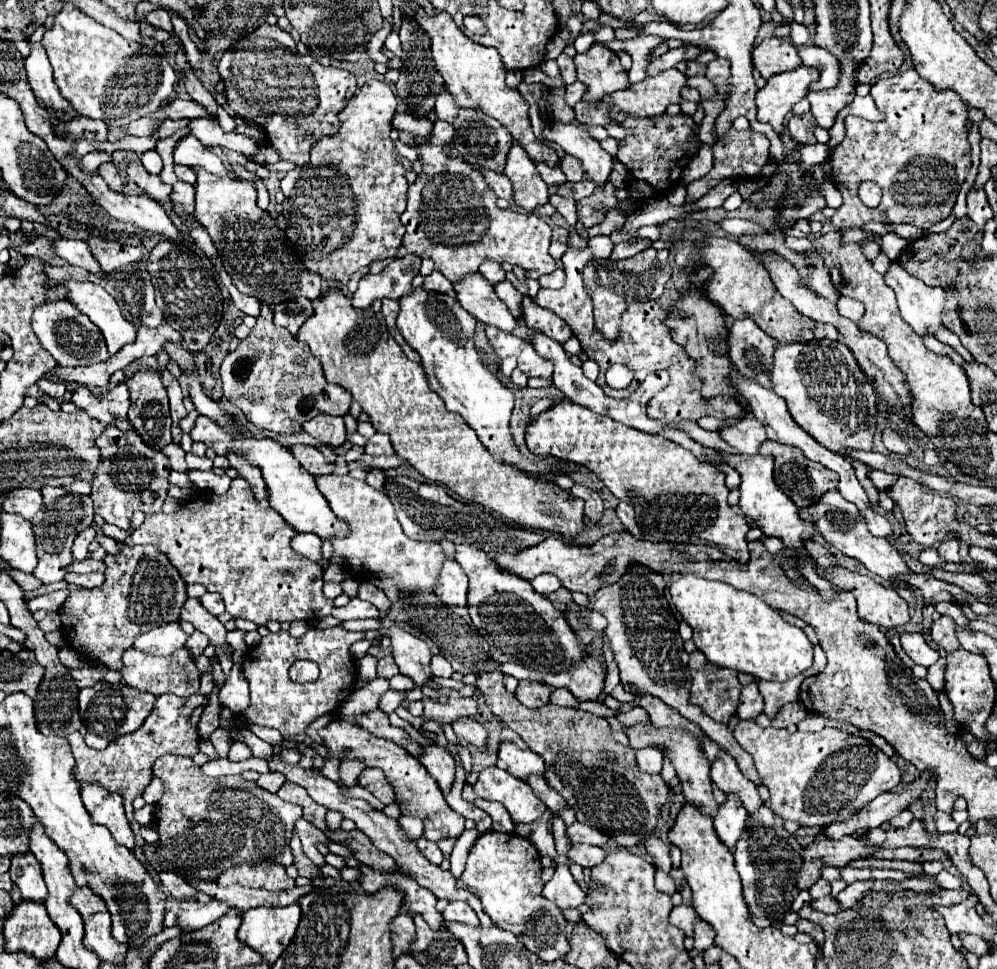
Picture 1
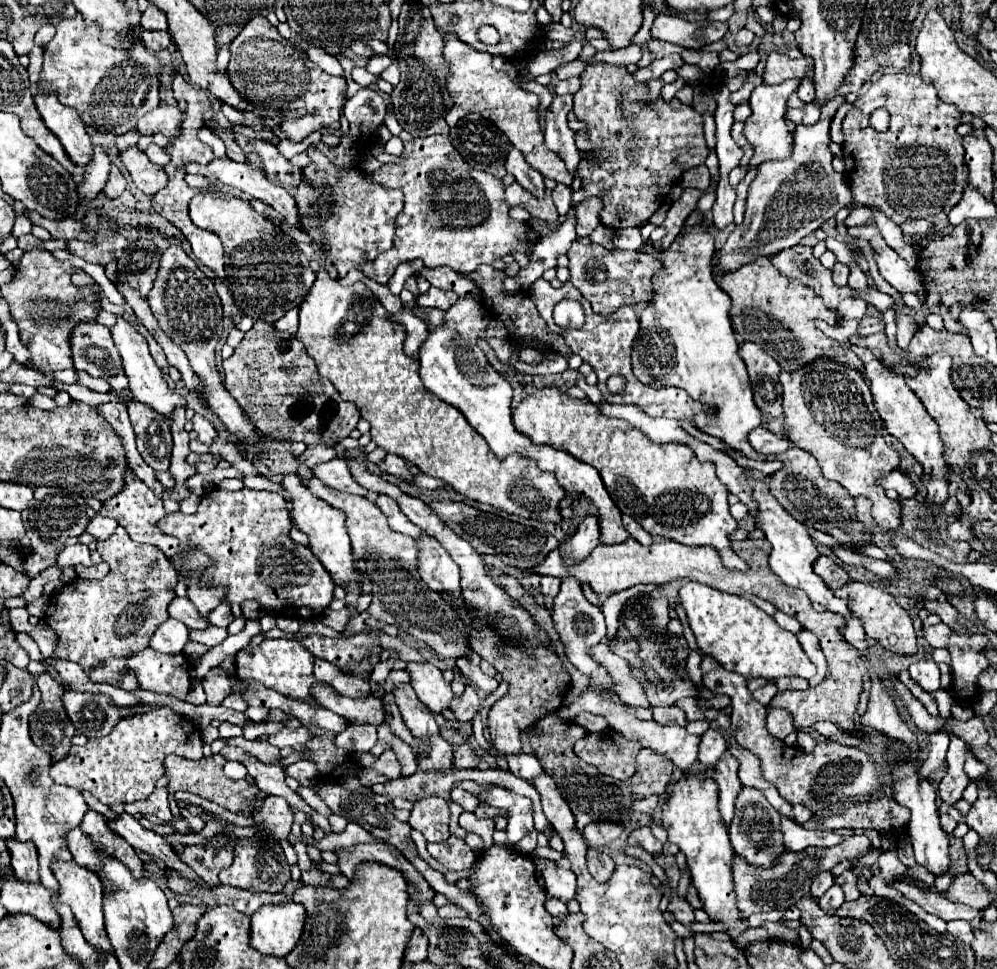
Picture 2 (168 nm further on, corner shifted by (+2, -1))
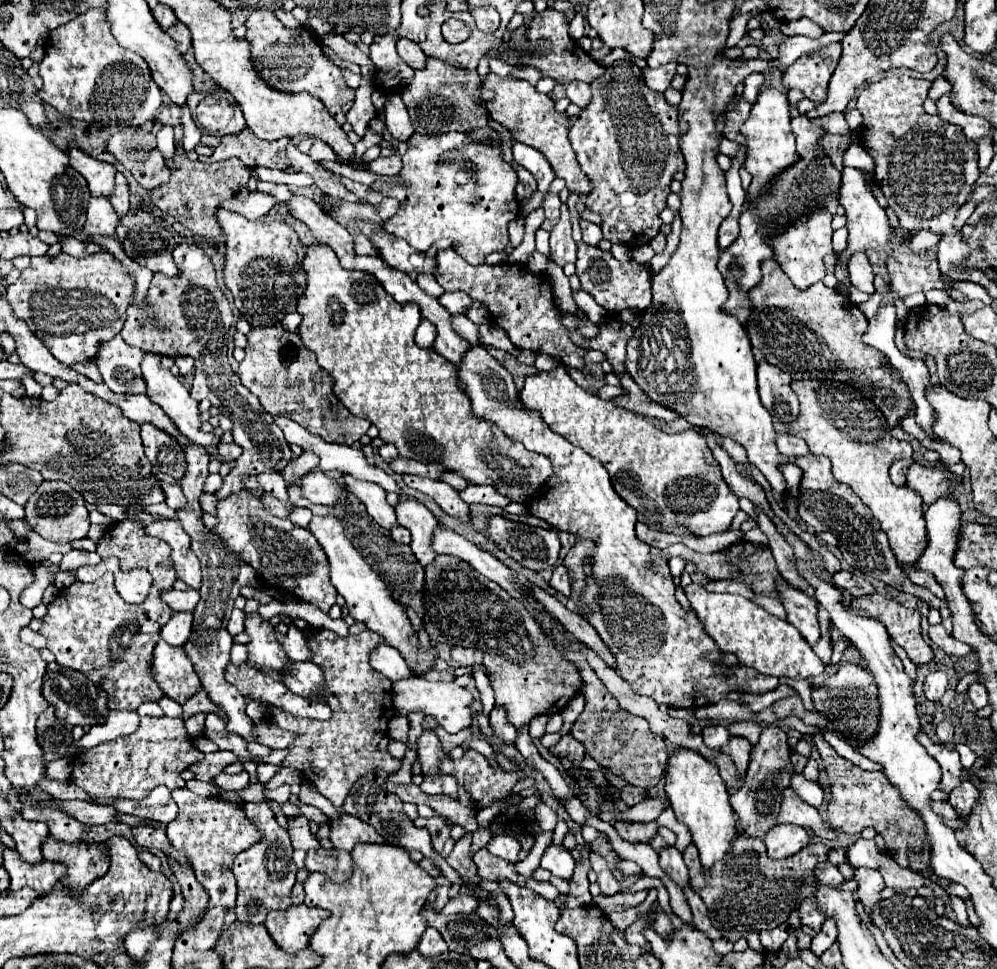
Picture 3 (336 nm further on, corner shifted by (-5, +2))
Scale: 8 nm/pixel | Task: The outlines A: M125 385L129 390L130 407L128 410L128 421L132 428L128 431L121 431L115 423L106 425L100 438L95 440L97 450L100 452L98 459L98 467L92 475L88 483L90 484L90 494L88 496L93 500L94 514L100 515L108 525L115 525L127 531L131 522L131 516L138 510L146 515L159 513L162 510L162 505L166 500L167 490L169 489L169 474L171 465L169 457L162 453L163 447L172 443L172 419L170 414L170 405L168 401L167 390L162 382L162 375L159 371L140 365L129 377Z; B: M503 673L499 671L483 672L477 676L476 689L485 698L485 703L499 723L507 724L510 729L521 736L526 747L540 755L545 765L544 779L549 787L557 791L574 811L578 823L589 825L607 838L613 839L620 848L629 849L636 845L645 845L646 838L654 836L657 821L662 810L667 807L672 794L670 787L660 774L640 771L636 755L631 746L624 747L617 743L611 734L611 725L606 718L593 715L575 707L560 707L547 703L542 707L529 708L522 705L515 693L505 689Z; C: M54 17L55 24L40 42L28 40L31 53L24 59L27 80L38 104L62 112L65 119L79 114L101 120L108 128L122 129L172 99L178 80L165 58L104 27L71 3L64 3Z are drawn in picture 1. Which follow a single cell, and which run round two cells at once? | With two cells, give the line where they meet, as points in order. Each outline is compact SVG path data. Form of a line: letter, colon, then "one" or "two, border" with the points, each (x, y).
A: two, border (132, 428), (147, 444), (160, 450)
B: one
C: two, border (41, 42), (52, 70), (54, 83), (59, 93), (76, 113)

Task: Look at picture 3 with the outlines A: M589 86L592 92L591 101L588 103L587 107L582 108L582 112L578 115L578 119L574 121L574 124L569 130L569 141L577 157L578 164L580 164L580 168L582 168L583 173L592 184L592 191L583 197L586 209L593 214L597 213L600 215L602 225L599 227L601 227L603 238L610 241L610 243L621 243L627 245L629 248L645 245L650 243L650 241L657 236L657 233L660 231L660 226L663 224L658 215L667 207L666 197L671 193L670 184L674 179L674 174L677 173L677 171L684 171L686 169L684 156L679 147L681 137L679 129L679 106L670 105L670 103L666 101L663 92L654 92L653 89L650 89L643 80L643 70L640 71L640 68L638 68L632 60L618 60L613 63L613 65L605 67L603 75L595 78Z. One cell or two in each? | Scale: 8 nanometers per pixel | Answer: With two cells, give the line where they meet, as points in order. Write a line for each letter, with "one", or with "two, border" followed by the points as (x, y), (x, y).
A: one

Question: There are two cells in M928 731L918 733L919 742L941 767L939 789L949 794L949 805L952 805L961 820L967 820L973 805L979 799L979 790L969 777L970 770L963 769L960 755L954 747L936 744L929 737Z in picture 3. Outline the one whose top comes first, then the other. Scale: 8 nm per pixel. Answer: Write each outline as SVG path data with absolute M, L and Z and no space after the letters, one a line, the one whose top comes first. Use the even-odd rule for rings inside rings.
M923 730L918 733L919 742L925 746L926 751L941 767L941 780L939 789L944 790L948 794L956 786L960 786L961 772L963 767L960 761L960 755L954 747L946 747L945 744L936 744L929 737L928 731Z
M963 769L960 786L950 791L950 797L947 800L961 820L967 820L973 805L979 799L979 790L974 785L973 779L969 777L969 773L970 770Z

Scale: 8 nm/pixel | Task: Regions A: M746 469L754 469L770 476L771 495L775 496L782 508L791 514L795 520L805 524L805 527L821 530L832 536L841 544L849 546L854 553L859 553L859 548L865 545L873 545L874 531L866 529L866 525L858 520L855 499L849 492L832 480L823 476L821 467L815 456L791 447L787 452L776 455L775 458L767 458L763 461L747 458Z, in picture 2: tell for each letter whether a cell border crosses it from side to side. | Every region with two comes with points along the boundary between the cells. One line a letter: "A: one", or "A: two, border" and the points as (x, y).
A: two, border (775, 458), (783, 464), (770, 477)

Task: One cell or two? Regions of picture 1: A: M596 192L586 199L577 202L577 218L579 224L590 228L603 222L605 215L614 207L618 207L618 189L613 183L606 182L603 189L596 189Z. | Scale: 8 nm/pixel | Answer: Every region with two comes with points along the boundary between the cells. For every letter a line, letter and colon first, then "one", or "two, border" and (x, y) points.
A: one

